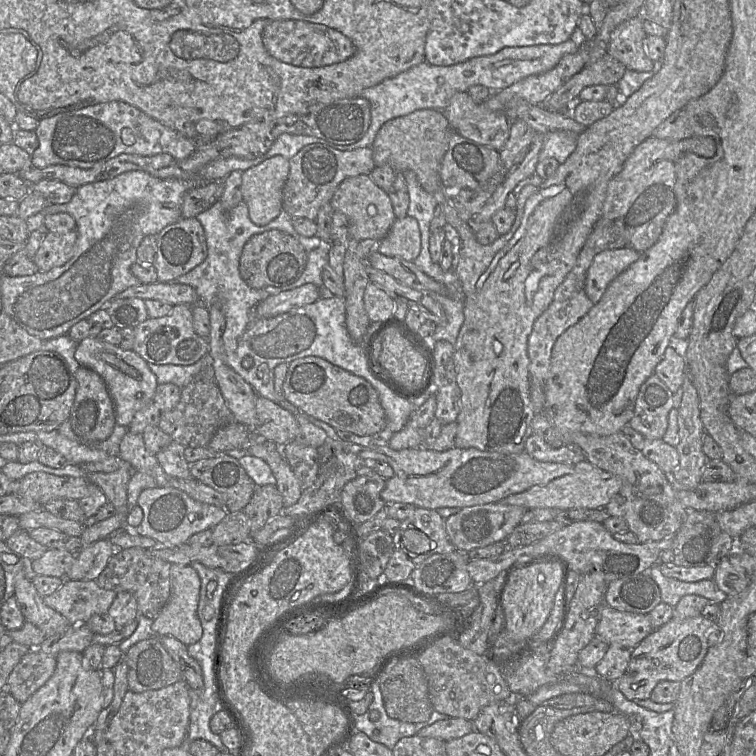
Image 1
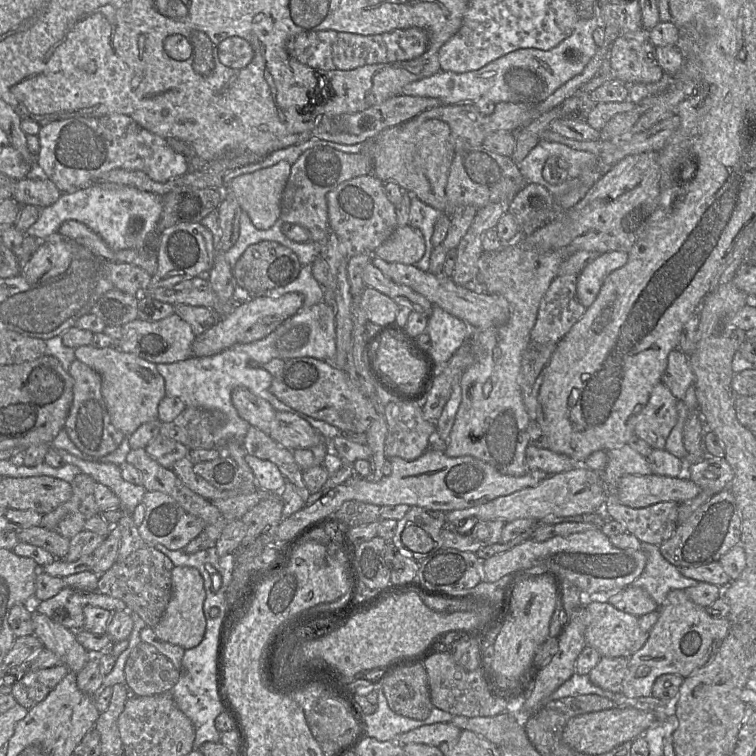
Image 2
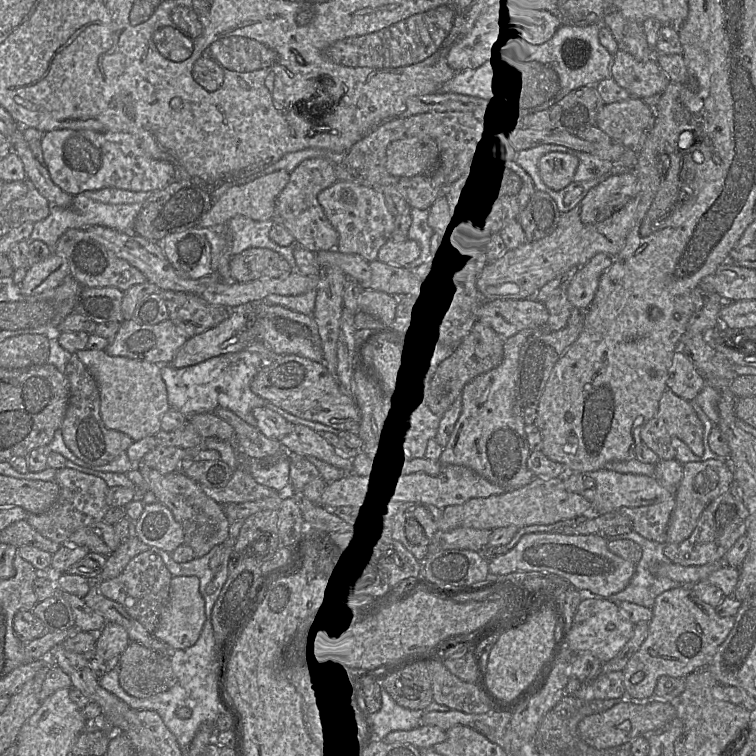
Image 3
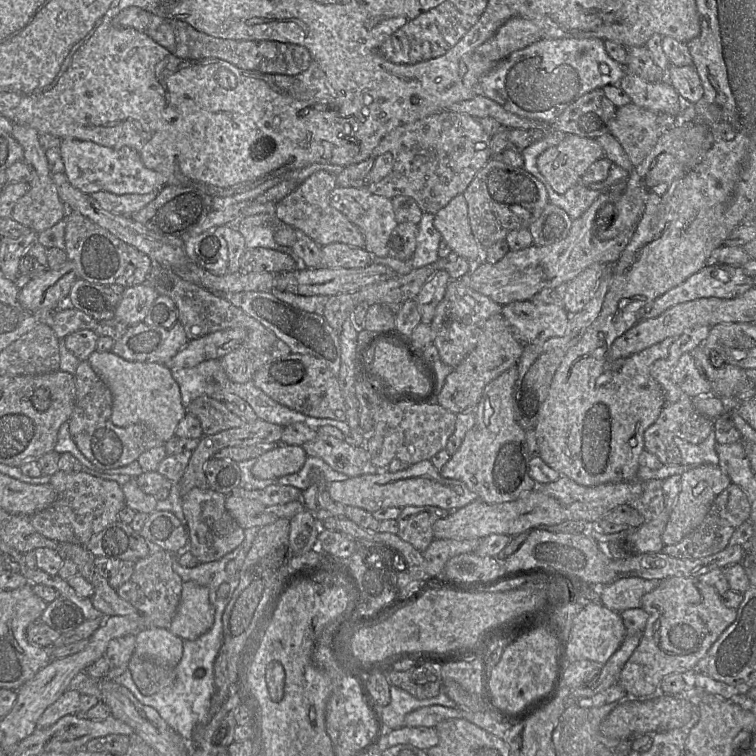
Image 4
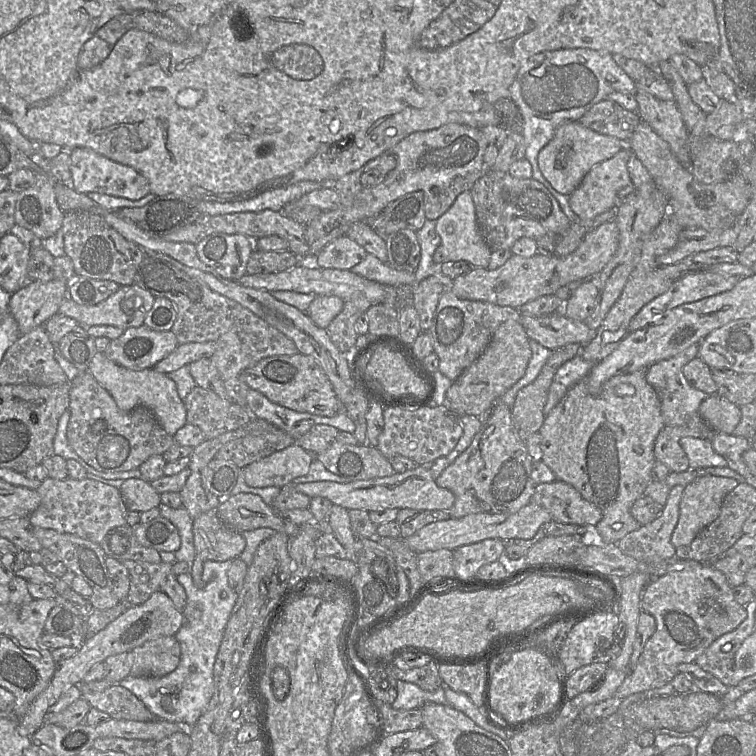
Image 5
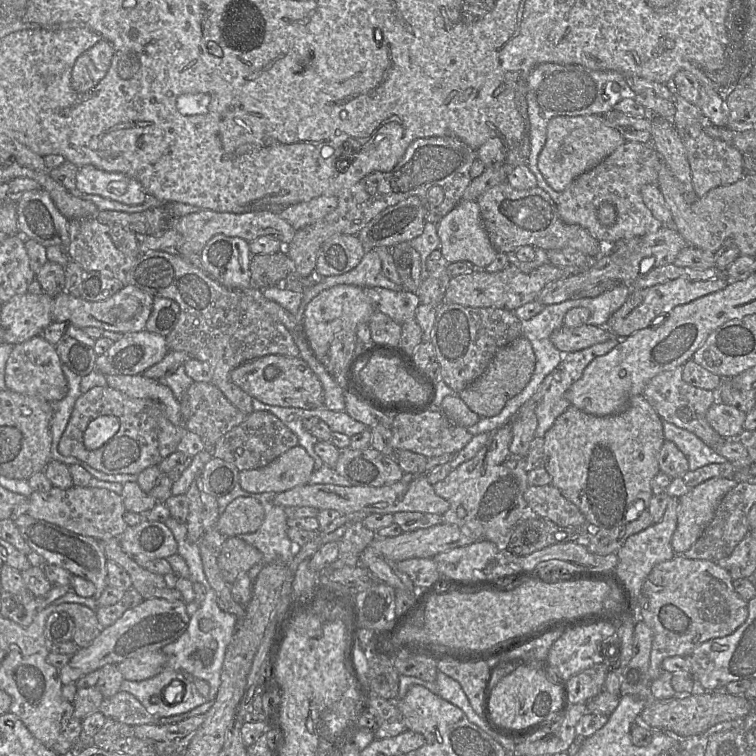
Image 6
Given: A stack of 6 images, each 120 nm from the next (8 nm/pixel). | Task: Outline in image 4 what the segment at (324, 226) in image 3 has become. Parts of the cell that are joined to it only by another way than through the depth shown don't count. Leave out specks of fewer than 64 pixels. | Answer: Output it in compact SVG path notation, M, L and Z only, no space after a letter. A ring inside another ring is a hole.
M317 171L304 180L296 190L276 204L276 217L286 225L301 230L321 247L343 243L364 248L365 239L360 230L341 212L330 205L329 194L337 187L337 175Z

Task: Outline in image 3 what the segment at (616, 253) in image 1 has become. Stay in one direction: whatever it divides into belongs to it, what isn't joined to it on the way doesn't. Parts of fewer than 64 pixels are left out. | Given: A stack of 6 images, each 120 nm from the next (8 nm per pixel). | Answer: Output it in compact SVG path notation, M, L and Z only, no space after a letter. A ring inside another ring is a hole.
M599 253L581 266L566 289L569 302L586 311L594 299L602 274L613 261L614 257Z

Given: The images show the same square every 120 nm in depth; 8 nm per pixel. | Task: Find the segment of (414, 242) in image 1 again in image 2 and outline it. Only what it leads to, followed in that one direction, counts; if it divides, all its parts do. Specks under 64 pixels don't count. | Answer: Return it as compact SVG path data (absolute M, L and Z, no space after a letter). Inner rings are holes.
M411 225L396 227L393 234L373 253L387 262L414 265L425 253L424 236Z

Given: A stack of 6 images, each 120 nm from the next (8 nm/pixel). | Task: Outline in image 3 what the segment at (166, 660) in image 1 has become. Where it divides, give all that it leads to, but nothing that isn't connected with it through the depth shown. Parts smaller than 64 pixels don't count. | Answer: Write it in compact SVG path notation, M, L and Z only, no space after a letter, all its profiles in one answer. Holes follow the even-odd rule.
M136 641L120 655L119 683L130 695L149 698L177 683L168 654L160 654Z

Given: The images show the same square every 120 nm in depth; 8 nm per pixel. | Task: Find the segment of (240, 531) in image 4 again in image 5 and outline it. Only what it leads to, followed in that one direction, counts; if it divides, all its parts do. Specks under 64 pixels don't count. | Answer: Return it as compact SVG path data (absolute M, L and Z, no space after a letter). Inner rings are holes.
M217 509L199 515L193 523L196 557L191 575L195 586L204 589L203 565L212 560L224 562L239 558L246 547L242 533L224 524L217 515Z

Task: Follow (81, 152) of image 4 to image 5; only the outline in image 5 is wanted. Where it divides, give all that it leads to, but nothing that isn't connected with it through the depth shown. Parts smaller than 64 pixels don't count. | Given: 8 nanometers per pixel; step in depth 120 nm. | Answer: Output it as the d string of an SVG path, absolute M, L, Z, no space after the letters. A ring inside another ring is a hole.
M87 147L72 148L69 156L72 188L79 193L94 192L130 200L139 200L150 193L148 180L130 166L115 162Z

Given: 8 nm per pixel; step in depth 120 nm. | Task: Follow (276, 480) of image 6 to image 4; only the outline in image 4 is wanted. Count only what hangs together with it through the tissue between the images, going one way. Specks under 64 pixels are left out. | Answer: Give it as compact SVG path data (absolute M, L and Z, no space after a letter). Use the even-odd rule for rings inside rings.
M279 441L279 445L256 458L252 474L258 479L278 479L282 476L298 472L308 455L299 445L287 445Z

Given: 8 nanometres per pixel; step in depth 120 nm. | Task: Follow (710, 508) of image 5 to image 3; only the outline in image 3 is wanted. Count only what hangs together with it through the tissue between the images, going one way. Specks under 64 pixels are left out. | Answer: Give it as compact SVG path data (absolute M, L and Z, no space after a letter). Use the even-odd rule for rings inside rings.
M709 459L682 465L682 479L675 490L675 506L666 529L666 543L680 543L687 539L707 505L734 484L734 475L726 459Z

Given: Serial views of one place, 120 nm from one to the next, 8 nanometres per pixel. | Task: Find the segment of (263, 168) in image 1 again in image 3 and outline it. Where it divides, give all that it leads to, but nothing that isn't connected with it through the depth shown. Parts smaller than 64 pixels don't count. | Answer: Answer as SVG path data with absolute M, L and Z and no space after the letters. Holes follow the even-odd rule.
M278 170L257 177L247 183L231 186L220 199L216 201L197 227L212 228L215 226L226 226L227 223L237 215L243 215L259 222L272 219L276 199L289 182L289 179L290 173L284 170Z

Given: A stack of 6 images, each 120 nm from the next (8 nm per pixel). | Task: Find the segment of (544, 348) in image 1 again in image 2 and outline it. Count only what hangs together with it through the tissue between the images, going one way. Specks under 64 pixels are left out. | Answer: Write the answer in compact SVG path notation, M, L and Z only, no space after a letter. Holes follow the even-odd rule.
M557 275L540 301L530 333L532 341L556 345L583 316L586 307L577 298L578 275Z

